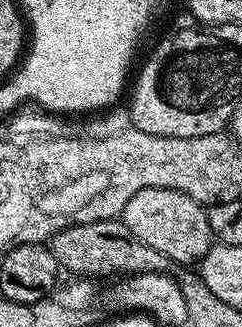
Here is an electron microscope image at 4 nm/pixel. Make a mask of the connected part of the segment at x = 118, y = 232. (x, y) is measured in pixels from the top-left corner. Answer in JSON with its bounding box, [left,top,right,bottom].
[48,218,176,278]

